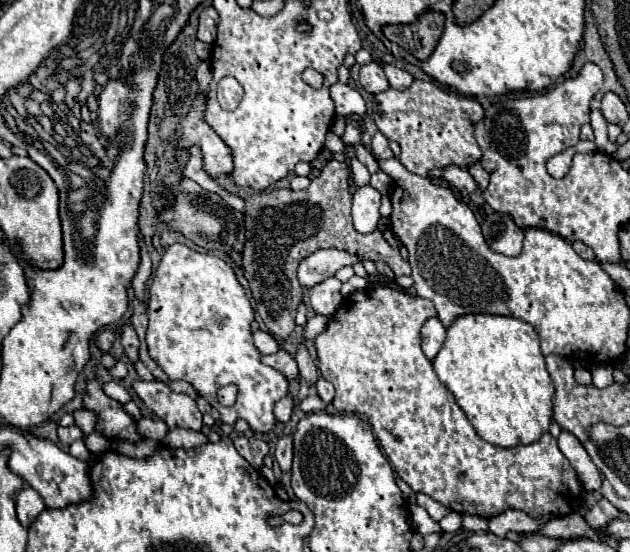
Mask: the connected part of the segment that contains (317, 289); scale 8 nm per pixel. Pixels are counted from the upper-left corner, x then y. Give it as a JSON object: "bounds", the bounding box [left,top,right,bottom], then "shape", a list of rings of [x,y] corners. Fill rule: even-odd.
{"bounds":[309,276,343,316],"shape":[[[329,276],[327,280],[315,284],[311,288],[311,296],[309,296],[313,310],[323,316],[333,316],[335,310],[339,308],[339,304],[343,302],[341,286],[343,286],[343,282],[337,280],[335,276]]]}

